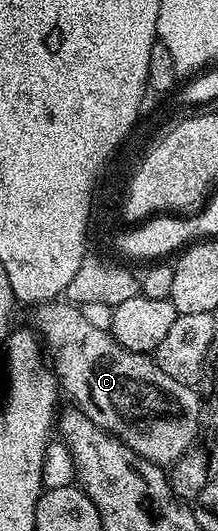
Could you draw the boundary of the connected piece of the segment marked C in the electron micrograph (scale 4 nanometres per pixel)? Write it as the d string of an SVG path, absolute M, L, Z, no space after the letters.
M66 299L47 301L35 308L33 328L40 334L40 340L52 362L54 376L63 394L71 397L73 404L82 413L111 437L117 437L123 445L136 451L153 465L169 467L180 459L189 449L195 448L198 428L202 425L202 401L198 398L198 389L176 383L160 371L157 360L145 353L133 353L122 349L105 328L97 329L82 313L77 304Z

